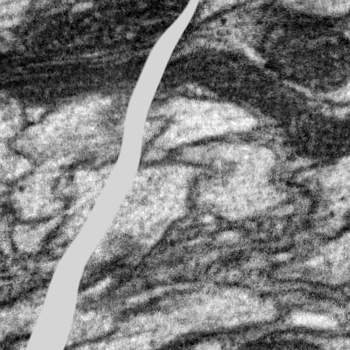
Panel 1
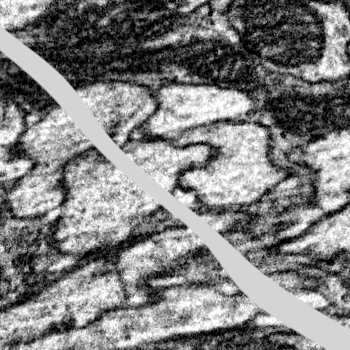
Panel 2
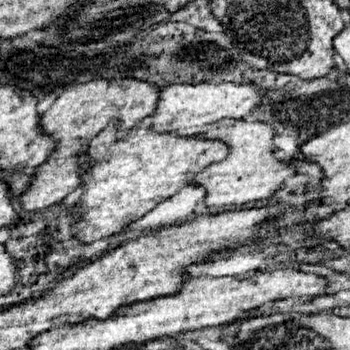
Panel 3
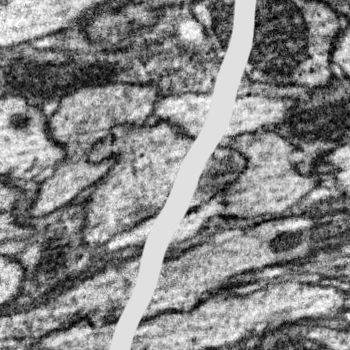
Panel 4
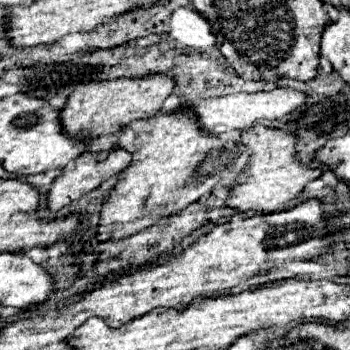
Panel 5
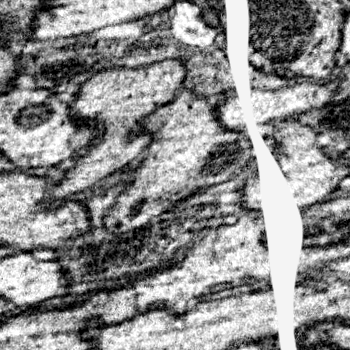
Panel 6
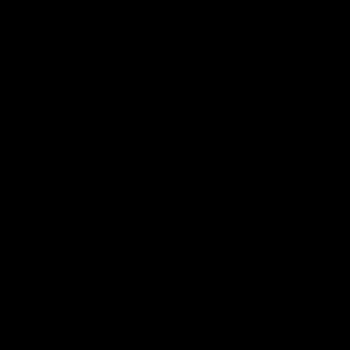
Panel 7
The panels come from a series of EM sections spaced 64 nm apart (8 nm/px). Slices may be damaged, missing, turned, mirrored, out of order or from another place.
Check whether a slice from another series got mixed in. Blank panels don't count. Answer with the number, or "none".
none

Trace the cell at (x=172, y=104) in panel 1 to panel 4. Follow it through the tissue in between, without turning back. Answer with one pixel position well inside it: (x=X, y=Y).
(x=195, y=116)

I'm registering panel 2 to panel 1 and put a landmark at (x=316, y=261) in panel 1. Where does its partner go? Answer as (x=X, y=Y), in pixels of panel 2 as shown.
(x=306, y=241)

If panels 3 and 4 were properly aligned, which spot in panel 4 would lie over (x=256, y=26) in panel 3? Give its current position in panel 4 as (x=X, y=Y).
(x=264, y=43)

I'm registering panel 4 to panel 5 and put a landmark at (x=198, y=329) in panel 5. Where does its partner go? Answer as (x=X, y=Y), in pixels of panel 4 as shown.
(x=207, y=332)

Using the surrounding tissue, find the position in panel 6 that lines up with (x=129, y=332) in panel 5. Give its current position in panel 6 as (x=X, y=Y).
(x=130, y=330)

